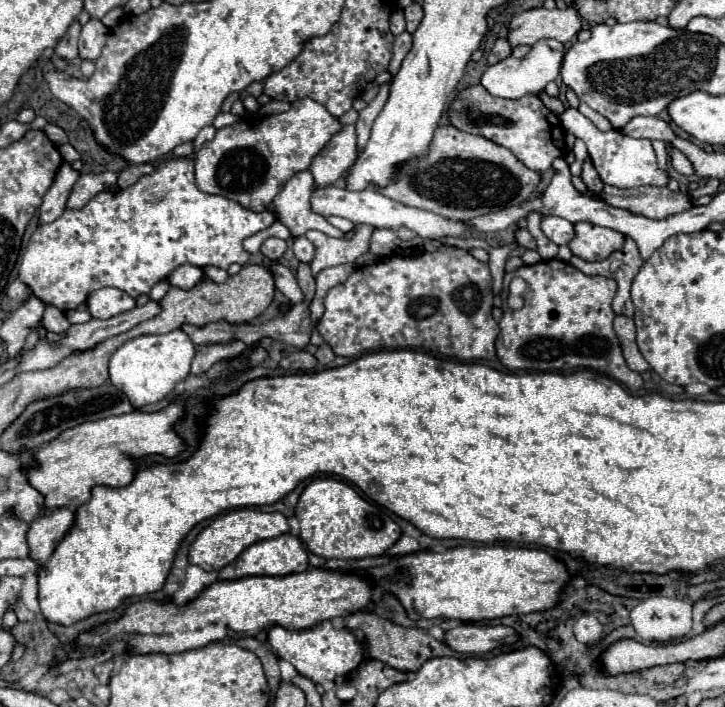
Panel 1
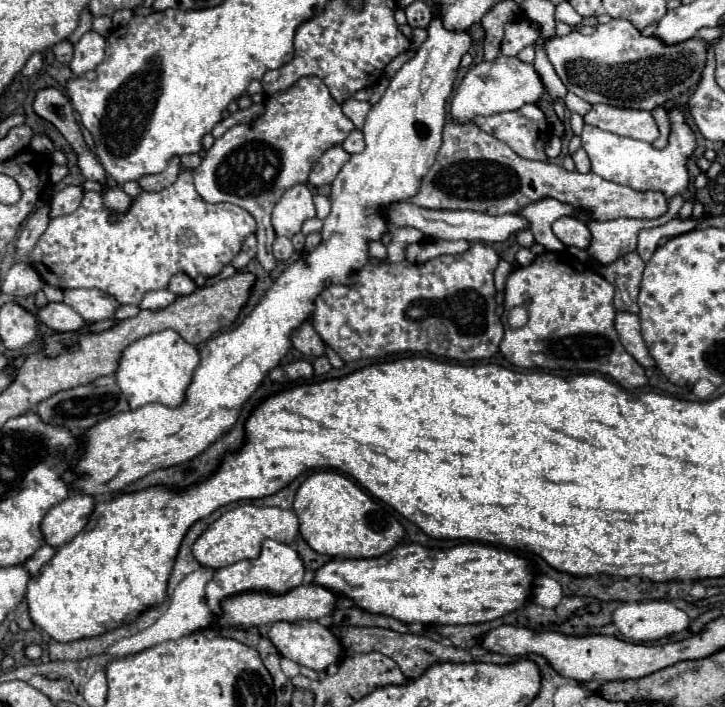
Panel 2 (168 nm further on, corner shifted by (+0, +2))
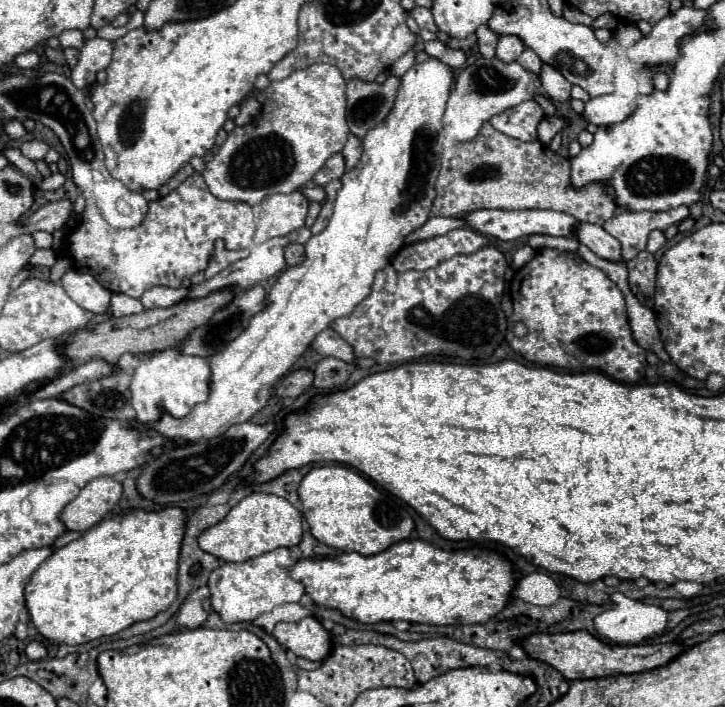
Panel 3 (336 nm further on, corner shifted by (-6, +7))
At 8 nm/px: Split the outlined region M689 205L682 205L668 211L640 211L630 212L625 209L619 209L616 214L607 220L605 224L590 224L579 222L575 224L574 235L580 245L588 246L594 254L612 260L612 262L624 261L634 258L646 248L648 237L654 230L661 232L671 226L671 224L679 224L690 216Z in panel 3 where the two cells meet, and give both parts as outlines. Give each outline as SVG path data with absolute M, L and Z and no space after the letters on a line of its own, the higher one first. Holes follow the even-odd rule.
M682 205L680 207L673 208L668 211L640 211L630 212L625 209L619 209L616 214L607 220L602 228L608 232L608 234L614 236L621 244L621 261L628 263L628 260L634 258L641 251L646 248L648 237L654 230L660 230L661 232L671 226L671 224L679 224L683 220L686 220L690 216L689 205Z
M576 223L574 235L580 245L588 246L600 258L612 260L612 262L621 261L620 242L599 224Z

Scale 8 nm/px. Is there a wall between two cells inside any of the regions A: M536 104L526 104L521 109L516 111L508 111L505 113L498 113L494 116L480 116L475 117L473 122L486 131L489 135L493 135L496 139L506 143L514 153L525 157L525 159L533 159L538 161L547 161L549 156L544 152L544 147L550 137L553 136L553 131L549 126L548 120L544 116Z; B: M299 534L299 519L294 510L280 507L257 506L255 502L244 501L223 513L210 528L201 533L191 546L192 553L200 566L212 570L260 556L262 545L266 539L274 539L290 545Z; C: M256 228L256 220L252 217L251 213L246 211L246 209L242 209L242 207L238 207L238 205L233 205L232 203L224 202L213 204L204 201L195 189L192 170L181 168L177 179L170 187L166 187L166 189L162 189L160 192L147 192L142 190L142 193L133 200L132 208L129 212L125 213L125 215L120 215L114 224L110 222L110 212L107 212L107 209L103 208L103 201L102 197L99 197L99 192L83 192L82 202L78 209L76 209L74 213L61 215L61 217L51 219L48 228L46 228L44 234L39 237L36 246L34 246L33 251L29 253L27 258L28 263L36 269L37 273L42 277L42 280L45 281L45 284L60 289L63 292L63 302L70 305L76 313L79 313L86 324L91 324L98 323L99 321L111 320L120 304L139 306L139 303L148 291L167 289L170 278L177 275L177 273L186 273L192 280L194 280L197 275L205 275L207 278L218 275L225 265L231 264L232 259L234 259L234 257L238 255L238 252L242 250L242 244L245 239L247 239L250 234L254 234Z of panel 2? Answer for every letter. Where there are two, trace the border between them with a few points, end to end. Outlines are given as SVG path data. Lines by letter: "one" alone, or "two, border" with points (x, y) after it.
A: one
B: one
C: two, border (63, 292), (66, 288), (97, 288), (107, 292), (121, 303)

